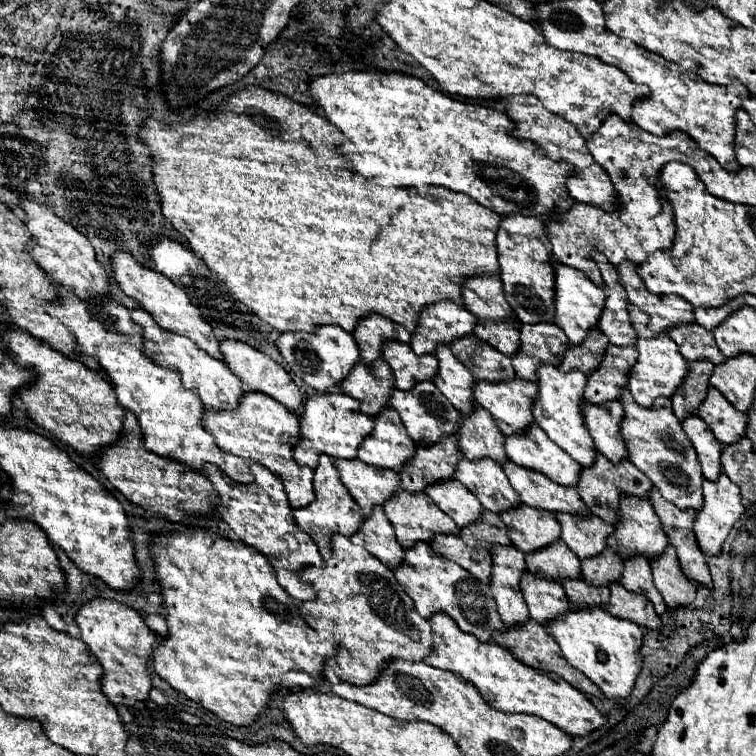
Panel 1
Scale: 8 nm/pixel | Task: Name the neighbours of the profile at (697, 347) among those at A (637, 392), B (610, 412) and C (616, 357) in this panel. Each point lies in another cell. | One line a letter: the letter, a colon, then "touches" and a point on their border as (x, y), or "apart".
A: touches (678, 347)
B: apart
C: apart

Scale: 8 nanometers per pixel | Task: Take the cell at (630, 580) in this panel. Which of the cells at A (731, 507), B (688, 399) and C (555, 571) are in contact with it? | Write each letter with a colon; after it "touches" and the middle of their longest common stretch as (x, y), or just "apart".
A: apart
B: apart
C: apart

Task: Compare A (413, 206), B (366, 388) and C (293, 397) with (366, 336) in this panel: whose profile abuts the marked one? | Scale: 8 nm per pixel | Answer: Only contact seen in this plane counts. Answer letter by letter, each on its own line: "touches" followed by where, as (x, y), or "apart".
A: touches (382, 317)
B: touches (372, 364)
C: apart

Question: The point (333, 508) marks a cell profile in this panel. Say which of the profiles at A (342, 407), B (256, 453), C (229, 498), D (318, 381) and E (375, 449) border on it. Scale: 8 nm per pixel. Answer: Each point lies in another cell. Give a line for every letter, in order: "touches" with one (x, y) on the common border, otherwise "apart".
A: touches (320, 456)
B: touches (313, 490)
C: touches (308, 535)
D: apart
E: apart

